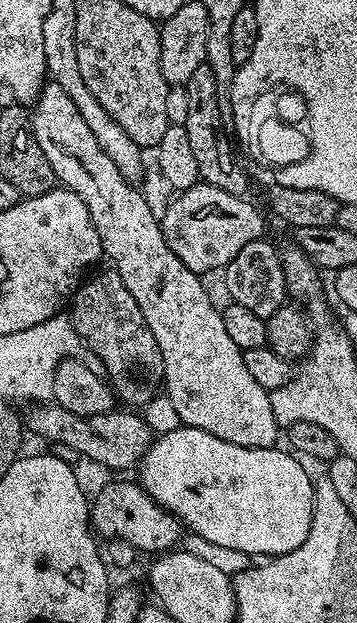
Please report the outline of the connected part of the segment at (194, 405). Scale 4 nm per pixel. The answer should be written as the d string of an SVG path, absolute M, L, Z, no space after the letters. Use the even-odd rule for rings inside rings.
M52 83L43 85L31 105L31 128L35 143L39 143L43 155L47 155L47 163L51 163L54 178L87 203L87 215L91 215L91 223L95 223L95 231L99 231L102 254L113 260L110 261L112 268L123 279L123 287L135 295L135 303L139 303L139 311L143 311L143 319L147 319L147 327L151 327L151 335L155 335L155 343L159 343L159 355L163 355L163 393L169 396L169 405L177 412L178 422L207 431L219 439L227 439L227 443L239 443L239 447L268 449L276 446L279 426L271 411L269 390L255 383L251 371L247 371L243 363L243 350L235 347L234 341L228 337L221 310L213 307L207 299L200 276L192 273L171 251L158 214L153 214L148 199L136 189L138 186L124 178L110 156L99 147L84 123L83 115L79 115L74 101L63 87Z

